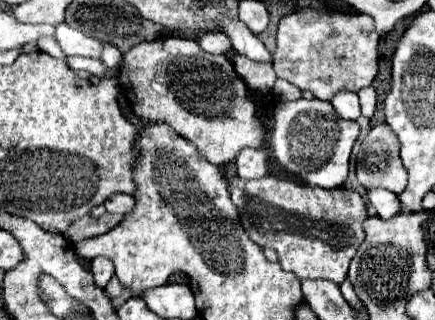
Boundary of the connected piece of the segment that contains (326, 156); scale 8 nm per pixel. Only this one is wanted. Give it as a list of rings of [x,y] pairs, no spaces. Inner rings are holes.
[[[294,100],[278,102],[274,110],[274,126],[270,130],[268,146],[272,156],[290,174],[300,176],[306,184],[318,188],[338,188],[348,178],[348,160],[358,138],[358,124],[338,118],[330,102],[324,100]]]

